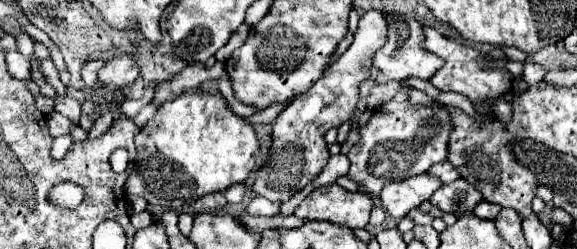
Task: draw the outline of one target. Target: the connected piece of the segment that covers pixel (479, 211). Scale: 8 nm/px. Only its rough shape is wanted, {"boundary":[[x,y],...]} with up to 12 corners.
{"boundary":[[487,200],[475,206],[475,216],[495,220],[501,206]]}

